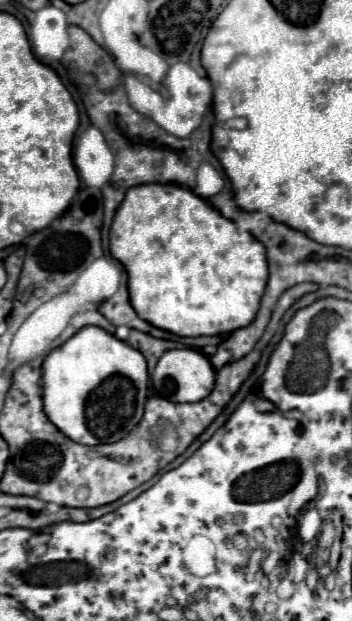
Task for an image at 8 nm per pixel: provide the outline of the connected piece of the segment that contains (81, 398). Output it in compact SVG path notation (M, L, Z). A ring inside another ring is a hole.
M87 325L61 347L53 349L43 361L45 413L49 421L75 443L115 443L141 421L147 401L147 383L147 363L137 349L101 327Z

